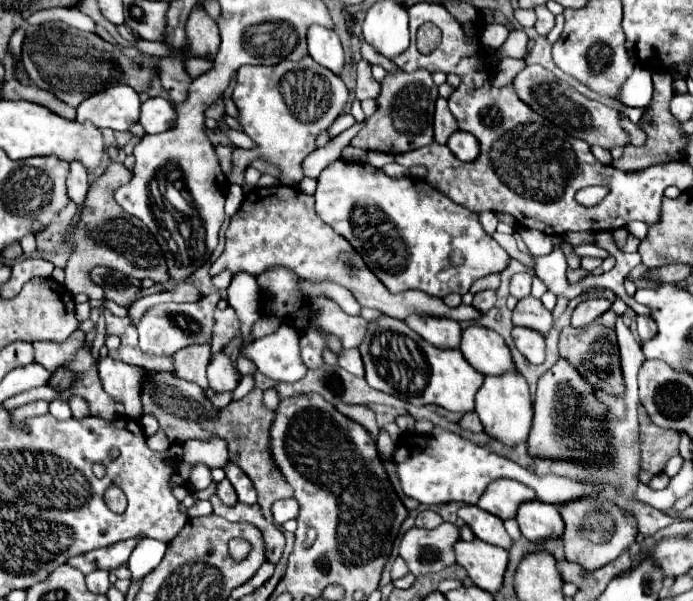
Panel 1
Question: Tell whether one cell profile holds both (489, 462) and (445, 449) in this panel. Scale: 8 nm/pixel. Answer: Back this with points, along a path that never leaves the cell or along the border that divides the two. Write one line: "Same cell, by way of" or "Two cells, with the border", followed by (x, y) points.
Same cell, by way of (466, 464)

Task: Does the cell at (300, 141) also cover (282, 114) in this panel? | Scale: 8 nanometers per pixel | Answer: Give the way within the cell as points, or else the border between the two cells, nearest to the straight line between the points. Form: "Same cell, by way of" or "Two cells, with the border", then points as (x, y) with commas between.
Same cell, by way of (291, 128)

